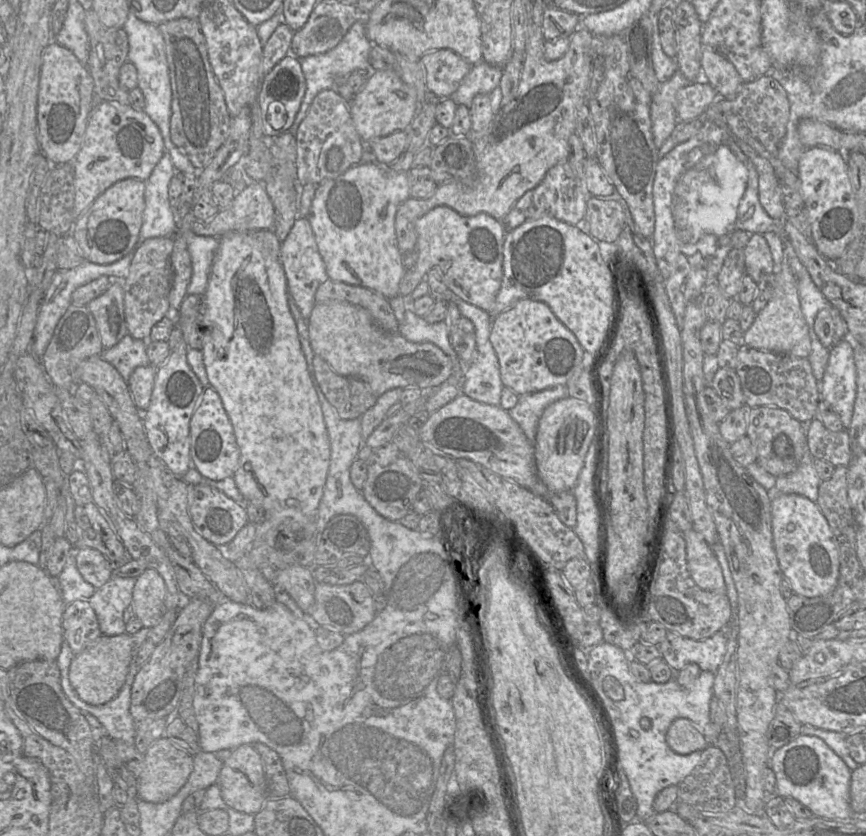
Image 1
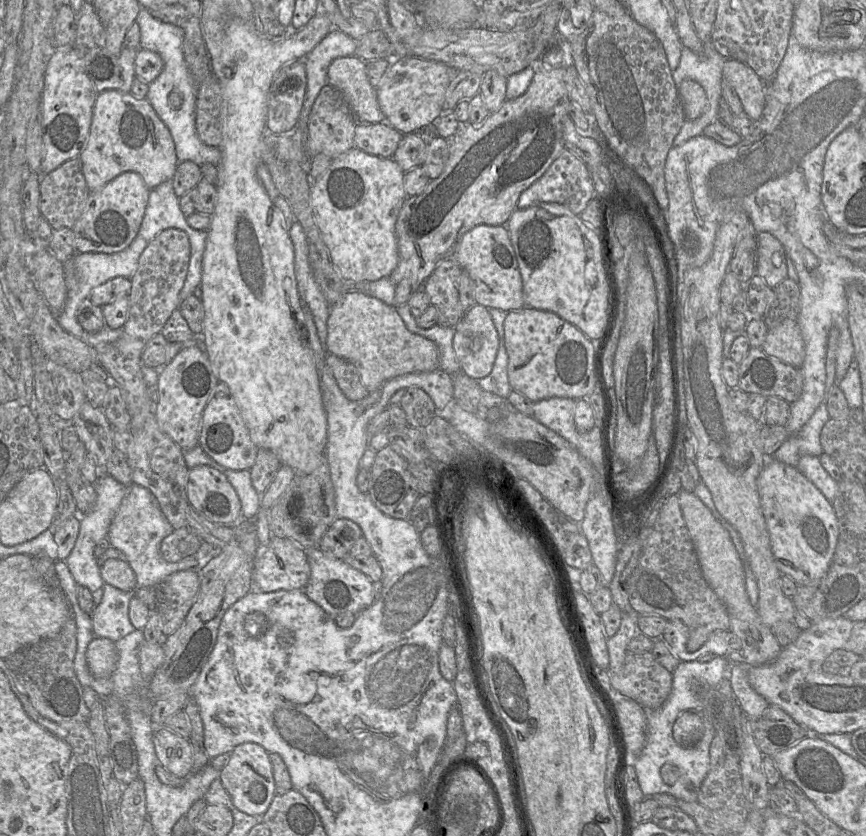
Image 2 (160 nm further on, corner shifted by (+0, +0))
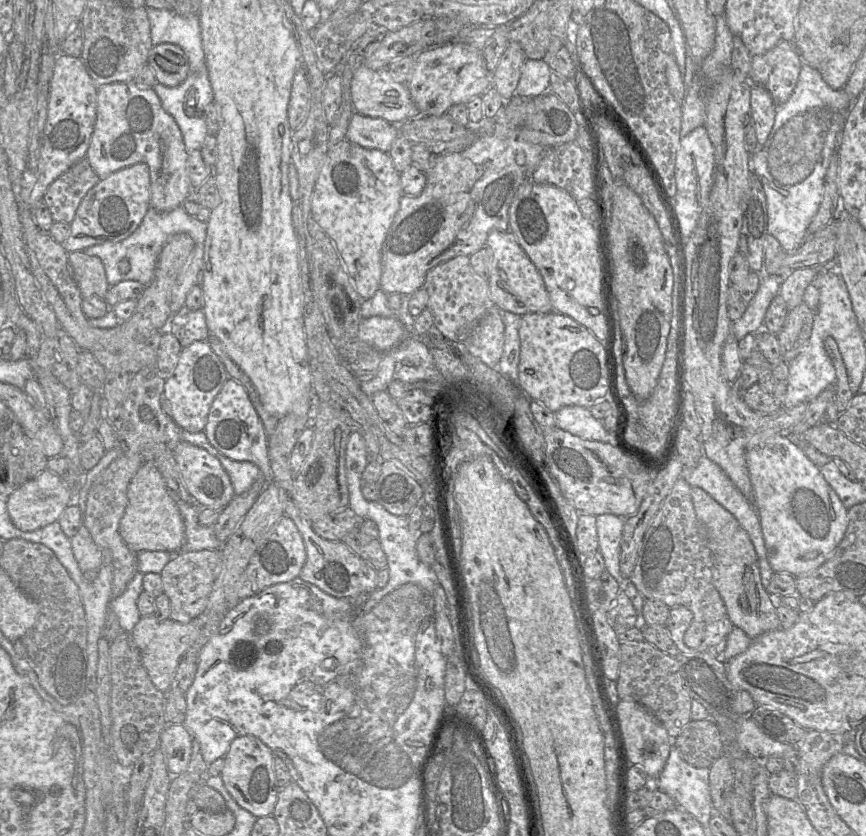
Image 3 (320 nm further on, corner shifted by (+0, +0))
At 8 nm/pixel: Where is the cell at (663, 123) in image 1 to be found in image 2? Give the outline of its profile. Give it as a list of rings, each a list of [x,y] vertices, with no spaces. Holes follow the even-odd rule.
[[[712,41],[703,42],[703,50],[701,52],[693,52],[687,48],[683,48],[680,63],[676,70],[672,72],[672,77],[677,87],[683,80],[694,80],[701,84],[706,92],[708,103],[704,113],[695,120],[686,120],[676,135],[673,146],[681,146],[689,139],[694,138],[703,133],[703,130],[710,123],[719,118],[720,101],[722,98],[722,69],[725,58],[721,56],[712,44]]]

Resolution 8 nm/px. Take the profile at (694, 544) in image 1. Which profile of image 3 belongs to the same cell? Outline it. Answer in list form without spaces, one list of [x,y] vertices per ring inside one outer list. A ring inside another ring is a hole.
[[[692,487],[691,498],[696,517],[708,535],[713,555],[713,584],[726,606],[727,617],[733,626],[742,629],[751,639],[780,629],[778,605],[762,585],[758,557],[748,533],[729,511],[703,489]]]

